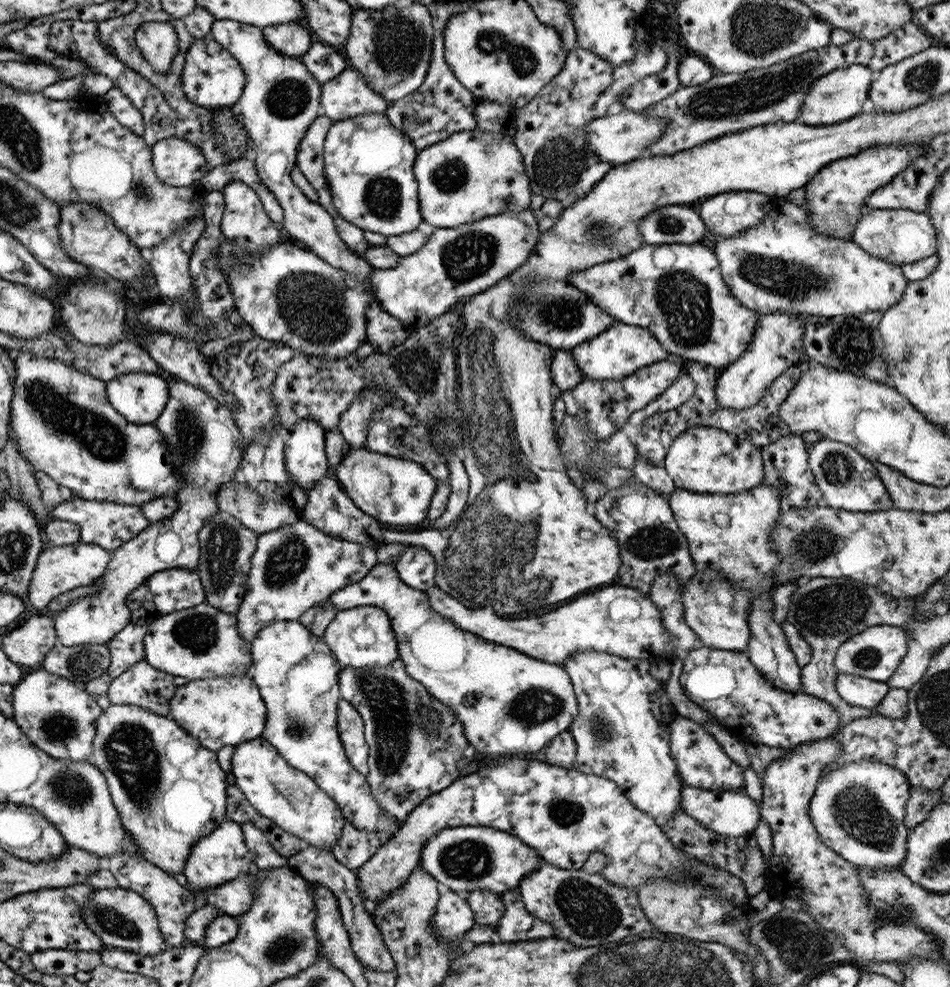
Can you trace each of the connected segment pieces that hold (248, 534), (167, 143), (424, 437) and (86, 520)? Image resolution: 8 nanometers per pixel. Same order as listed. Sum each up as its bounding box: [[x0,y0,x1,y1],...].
[[195,511,256,613],[151,136,209,186],[363,405,449,480],[48,497,150,550]]

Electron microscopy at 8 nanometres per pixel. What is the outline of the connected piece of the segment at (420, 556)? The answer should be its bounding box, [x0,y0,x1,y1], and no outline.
[394,545,434,591]

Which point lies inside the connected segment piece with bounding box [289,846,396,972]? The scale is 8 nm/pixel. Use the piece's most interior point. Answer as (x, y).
(317, 865)

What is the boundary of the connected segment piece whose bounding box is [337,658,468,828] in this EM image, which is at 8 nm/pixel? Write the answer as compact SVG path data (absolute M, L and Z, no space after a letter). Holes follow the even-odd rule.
M399 658L383 668L379 666L375 668L343 667L337 674L337 682L340 698L351 703L363 721L363 739L367 743L368 750L366 758L368 770L364 777L369 786L369 792L373 794L373 800L377 802L377 806L395 820L395 828L397 828L407 818L409 812L421 804L423 799L443 790L460 776L457 770L457 760L461 760L463 750L468 745L463 737L461 719L447 705L443 705L441 701L427 692L421 683L407 675ZM419 706L433 709L439 717L439 724L435 728L439 734L435 734L434 738L430 738L430 735L425 734L425 730L421 728L421 720L417 718Z

